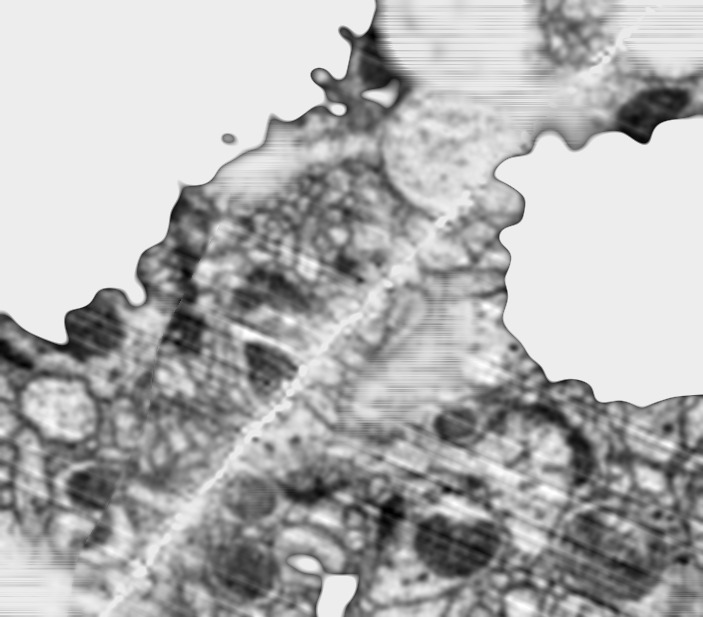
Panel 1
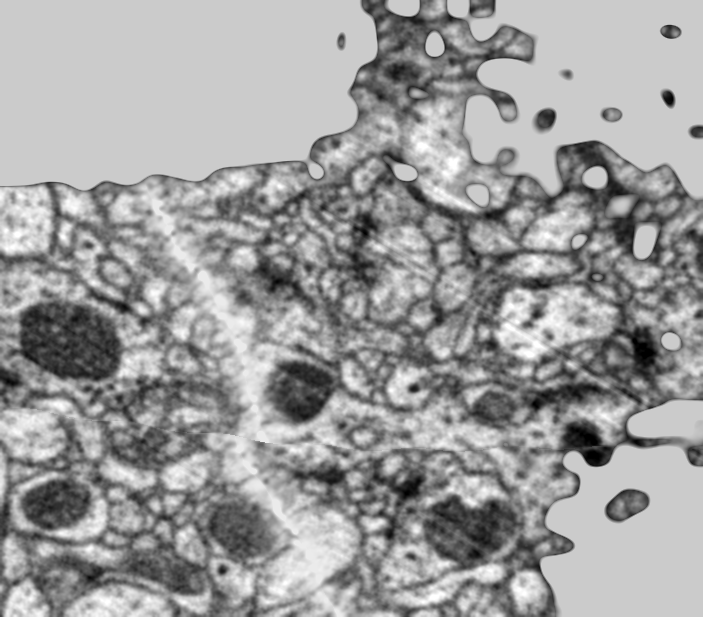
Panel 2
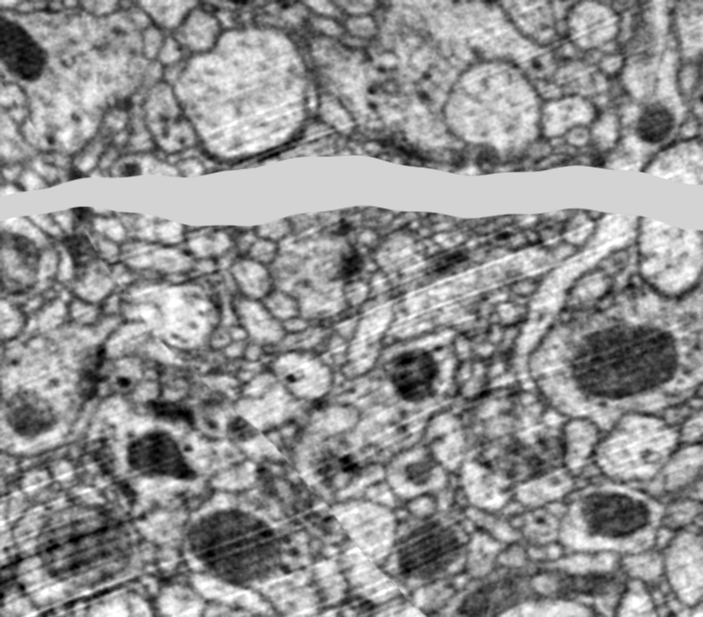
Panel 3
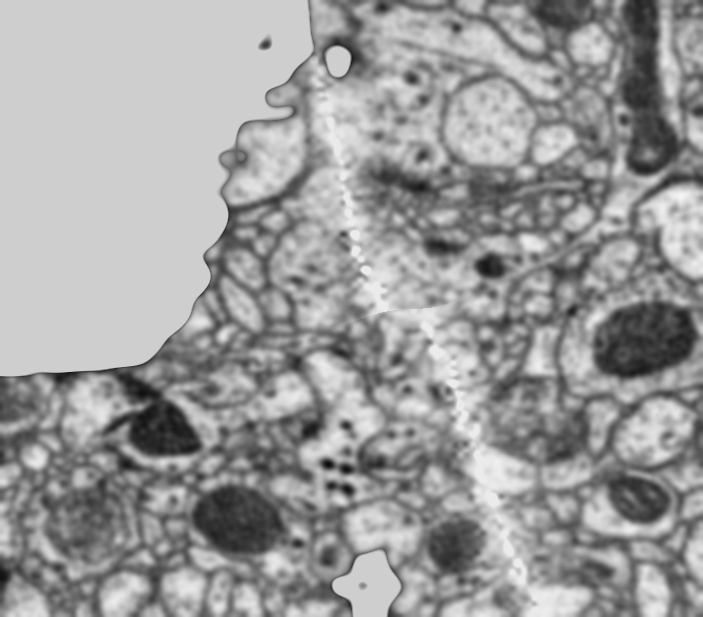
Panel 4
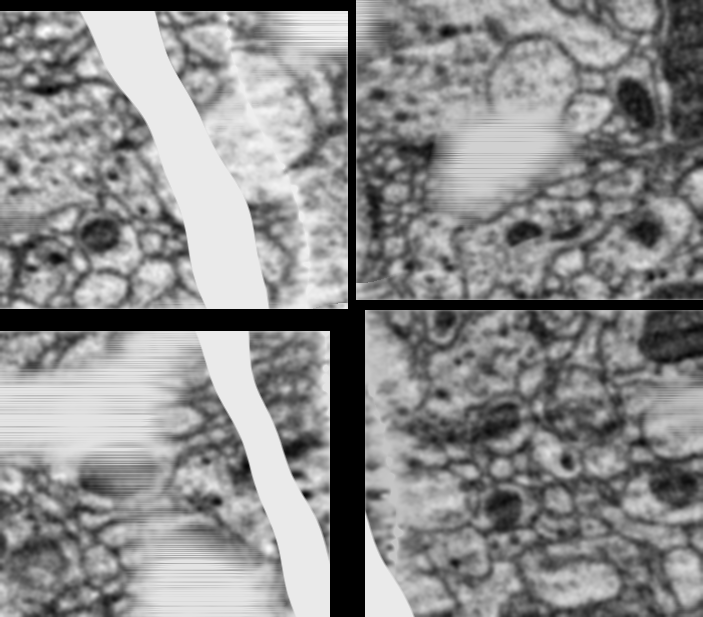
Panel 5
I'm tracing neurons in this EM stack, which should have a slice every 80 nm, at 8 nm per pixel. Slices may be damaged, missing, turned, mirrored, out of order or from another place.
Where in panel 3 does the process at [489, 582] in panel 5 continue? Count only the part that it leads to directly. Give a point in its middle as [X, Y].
[596, 578]

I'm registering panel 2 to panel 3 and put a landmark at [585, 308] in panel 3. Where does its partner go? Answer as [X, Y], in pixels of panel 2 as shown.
[112, 288]

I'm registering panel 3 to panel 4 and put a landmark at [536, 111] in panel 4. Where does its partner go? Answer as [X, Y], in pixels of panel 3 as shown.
[540, 87]

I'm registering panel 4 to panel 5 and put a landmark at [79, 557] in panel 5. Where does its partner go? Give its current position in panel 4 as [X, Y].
[129, 518]

